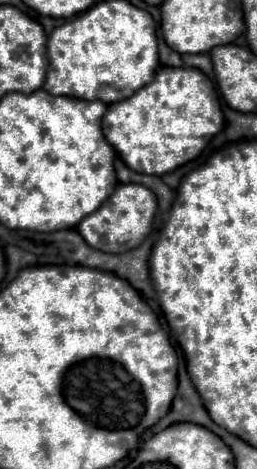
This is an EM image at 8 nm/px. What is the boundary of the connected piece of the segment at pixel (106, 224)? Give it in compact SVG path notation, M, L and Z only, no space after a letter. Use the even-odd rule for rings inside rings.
M138 183L118 185L116 191L108 197L108 201L102 203L100 209L96 209L92 215L80 221L78 233L94 249L106 253L124 253L138 247L144 241L144 237L150 233L154 213L156 213L156 195L150 189Z

